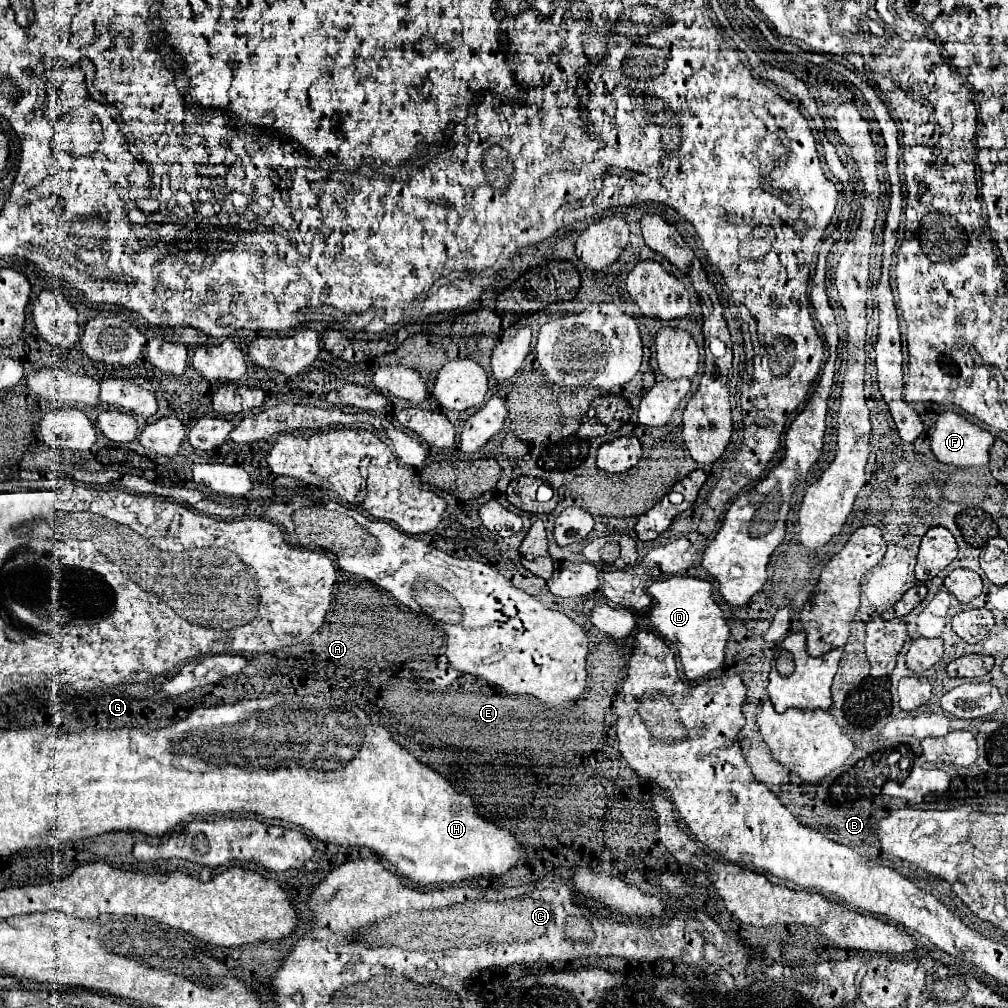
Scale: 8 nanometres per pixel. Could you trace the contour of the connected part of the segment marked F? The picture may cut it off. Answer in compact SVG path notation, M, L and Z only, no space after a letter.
M943 412L931 434L931 450L943 464L985 466L993 436L955 412Z

